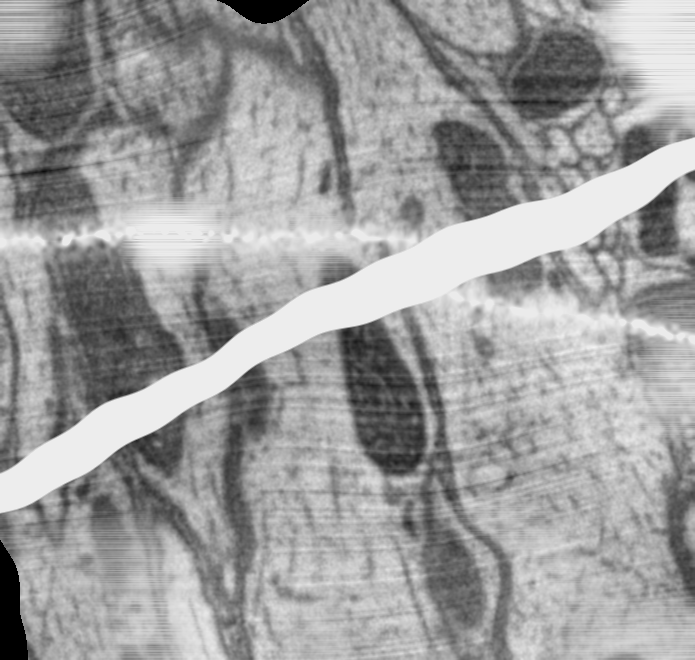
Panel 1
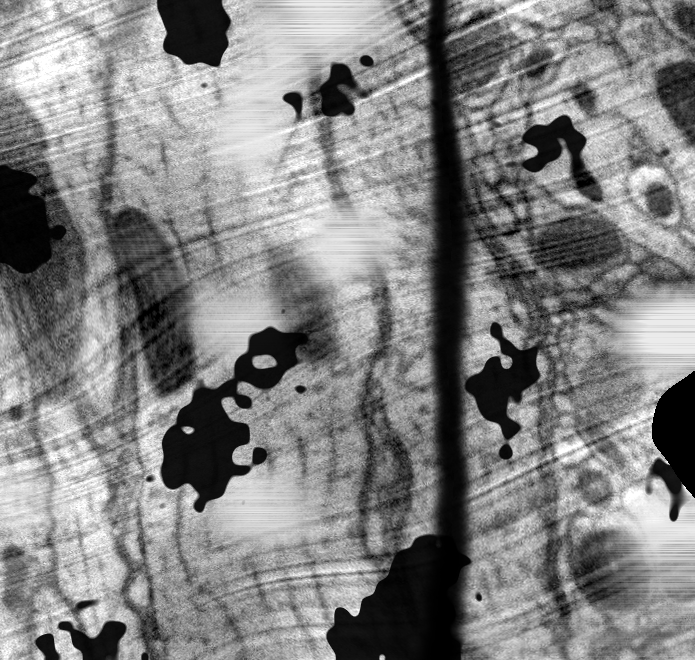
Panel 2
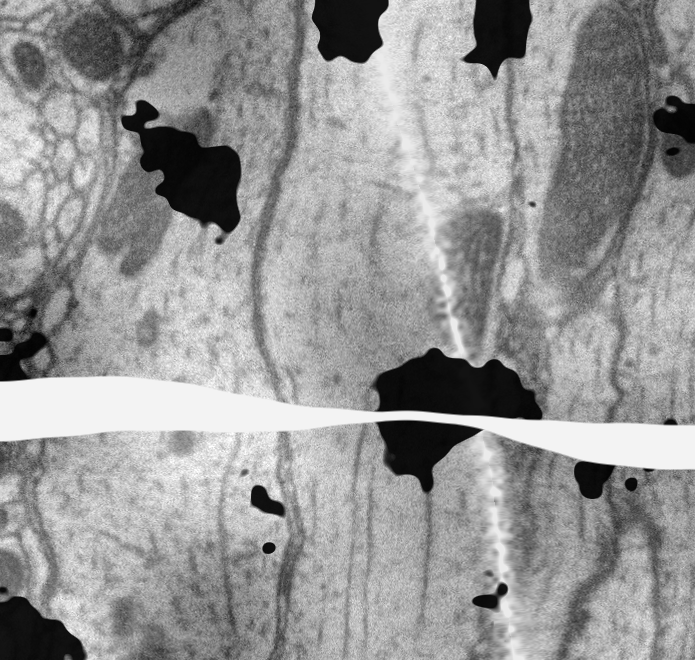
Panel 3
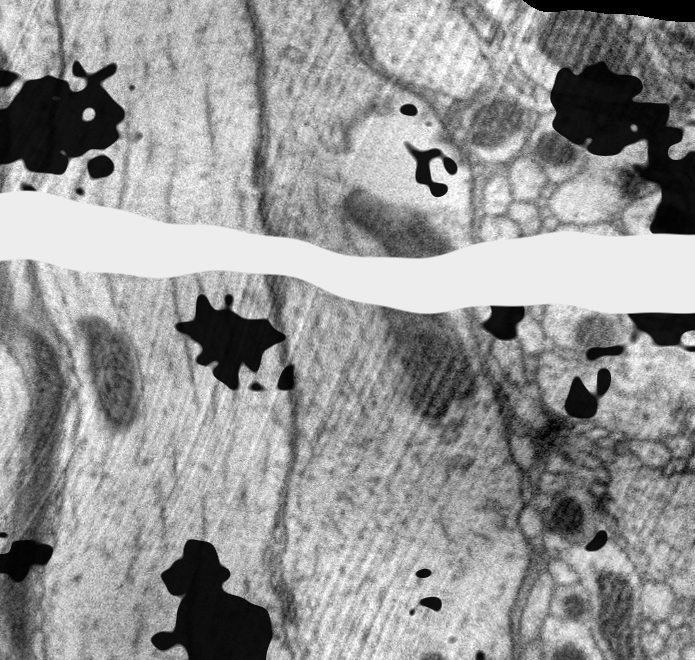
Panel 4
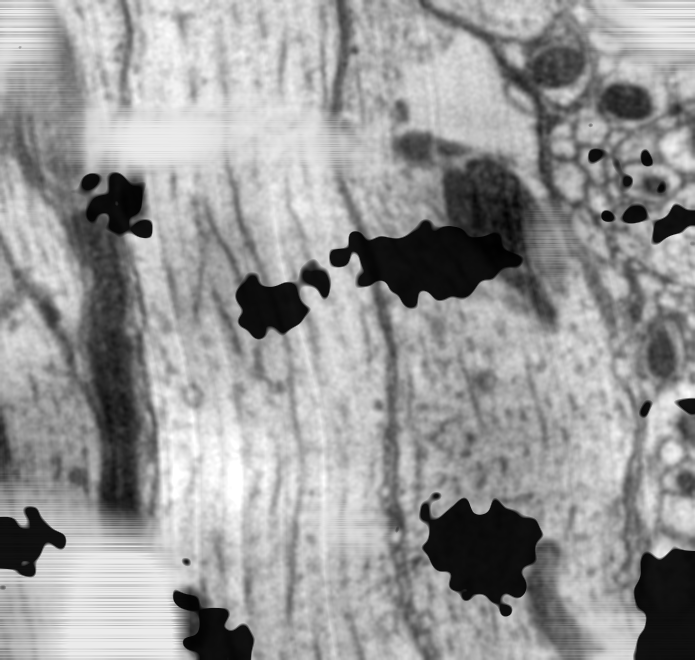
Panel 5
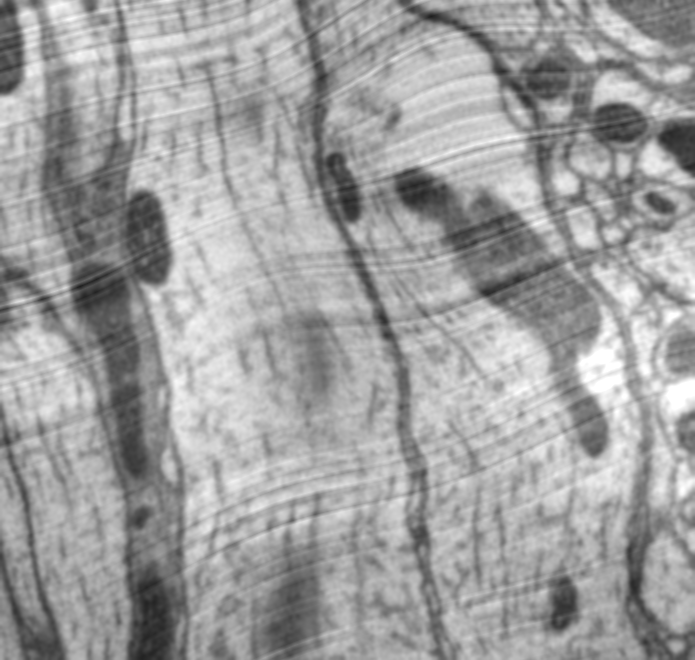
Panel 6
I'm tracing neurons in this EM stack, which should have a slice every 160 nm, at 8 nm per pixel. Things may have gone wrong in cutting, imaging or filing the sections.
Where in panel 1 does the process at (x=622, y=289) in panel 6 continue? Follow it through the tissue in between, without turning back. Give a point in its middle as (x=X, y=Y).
(x=579, y=261)

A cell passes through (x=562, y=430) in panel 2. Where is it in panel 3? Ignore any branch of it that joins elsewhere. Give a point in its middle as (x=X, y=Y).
(x=7, y=490)

